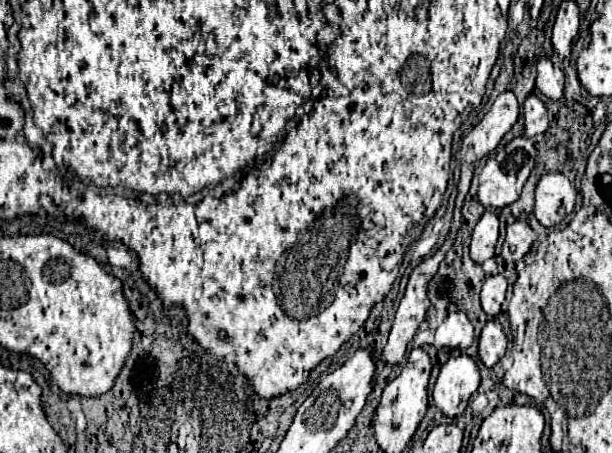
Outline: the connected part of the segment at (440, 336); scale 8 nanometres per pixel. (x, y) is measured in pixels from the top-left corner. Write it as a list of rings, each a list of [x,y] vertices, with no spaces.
[[[450,312],[448,318],[436,328],[434,346],[466,350],[474,342],[474,326],[464,312]]]

